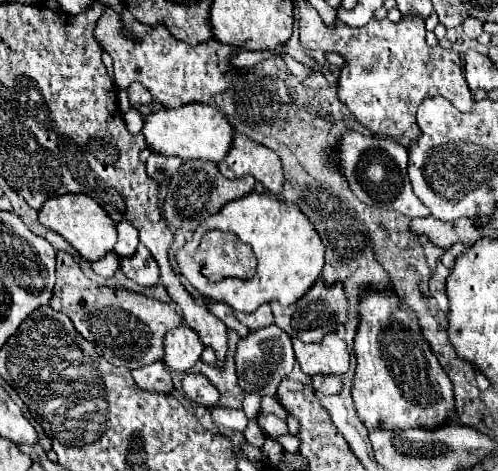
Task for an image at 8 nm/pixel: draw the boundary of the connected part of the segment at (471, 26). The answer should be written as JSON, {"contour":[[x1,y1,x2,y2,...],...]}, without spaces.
{"contour":[[466,18,466,22,462,24,462,28,464,28,466,36,472,38,472,40,476,40,482,34,482,22,478,18]]}

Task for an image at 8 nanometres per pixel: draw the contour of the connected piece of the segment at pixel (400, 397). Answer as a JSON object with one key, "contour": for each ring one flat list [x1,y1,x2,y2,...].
{"contour":[[370,292,360,302,360,328,354,338,358,356,352,398,368,430,436,430,456,416,452,380,446,376,420,332,414,312,396,294]]}

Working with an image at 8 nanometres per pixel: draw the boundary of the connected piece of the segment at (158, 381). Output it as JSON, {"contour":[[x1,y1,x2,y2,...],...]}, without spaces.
{"contour":[[162,362,138,368,132,372,134,382,142,388,142,390,152,390,152,392,172,392,172,378,170,372,166,370,166,366,162,366]]}

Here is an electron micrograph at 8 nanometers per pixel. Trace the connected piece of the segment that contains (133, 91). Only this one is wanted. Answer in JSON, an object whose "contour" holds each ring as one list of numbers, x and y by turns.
{"contour":[[132,82,128,86,128,96,130,96,130,104,138,106,138,104,150,104,152,102,152,94,140,84,140,82]]}

